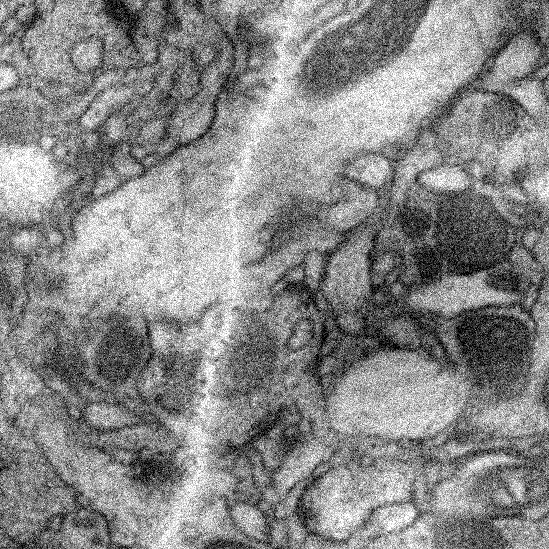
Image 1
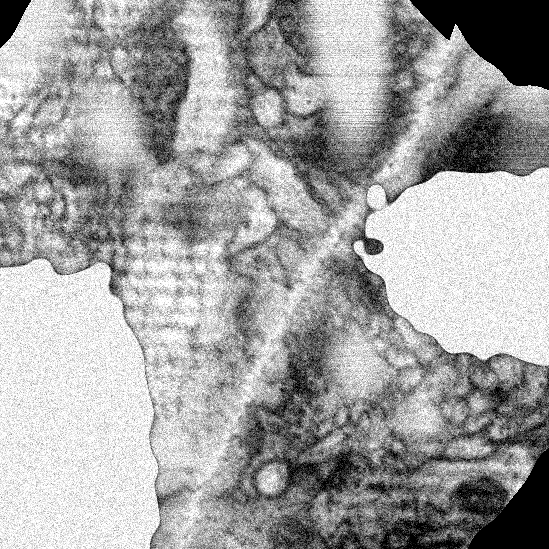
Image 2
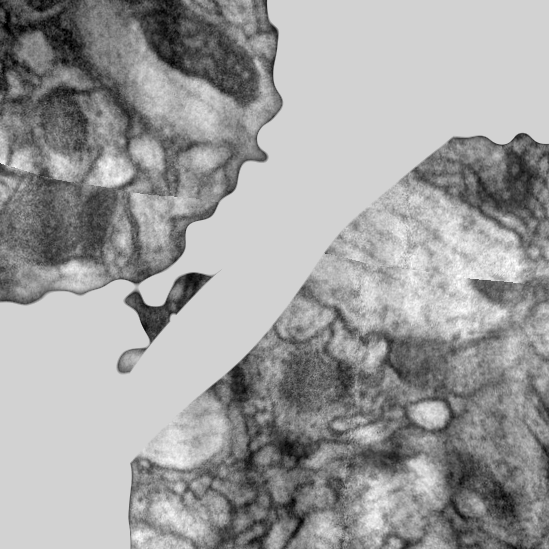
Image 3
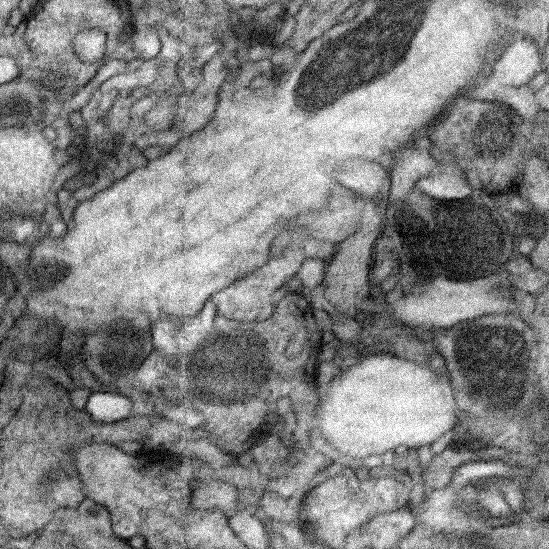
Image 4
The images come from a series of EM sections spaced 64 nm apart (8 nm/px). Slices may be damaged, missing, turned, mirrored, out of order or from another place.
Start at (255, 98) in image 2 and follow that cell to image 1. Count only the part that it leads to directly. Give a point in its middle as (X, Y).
(414, 162)

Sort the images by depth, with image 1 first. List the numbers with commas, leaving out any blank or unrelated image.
1, 4, 3, 2

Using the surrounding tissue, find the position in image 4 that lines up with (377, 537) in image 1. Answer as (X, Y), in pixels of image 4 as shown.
(374, 546)

